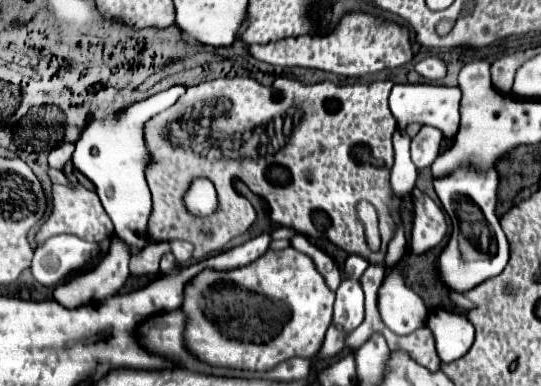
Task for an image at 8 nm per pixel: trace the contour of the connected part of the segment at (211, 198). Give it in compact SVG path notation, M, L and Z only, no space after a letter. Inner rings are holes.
M205 178L195 180L185 196L185 204L191 214L197 214L197 216L213 214L217 208L217 192L213 184Z

